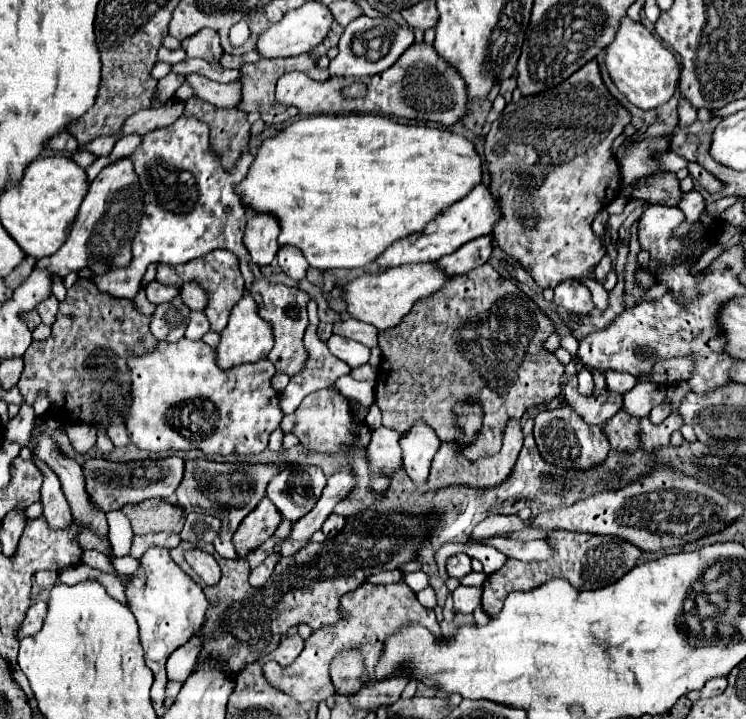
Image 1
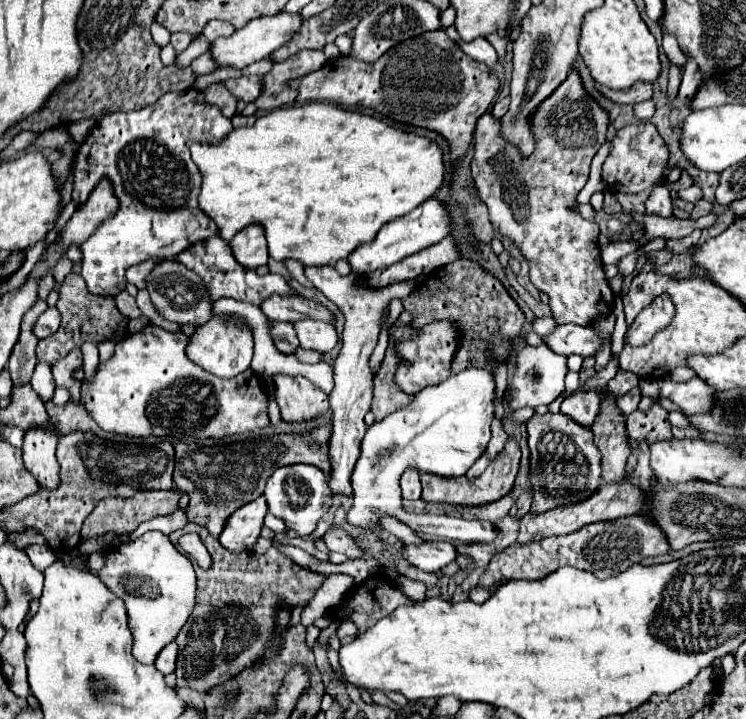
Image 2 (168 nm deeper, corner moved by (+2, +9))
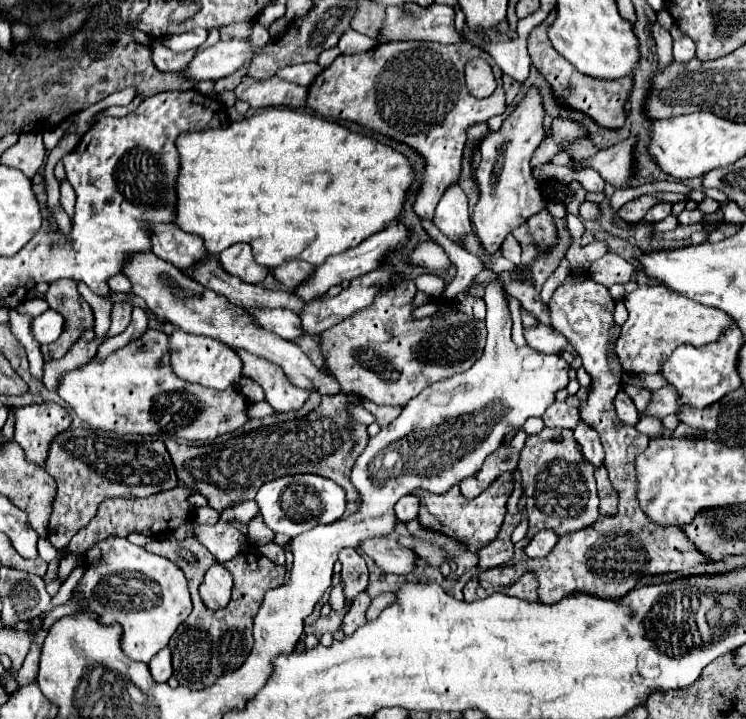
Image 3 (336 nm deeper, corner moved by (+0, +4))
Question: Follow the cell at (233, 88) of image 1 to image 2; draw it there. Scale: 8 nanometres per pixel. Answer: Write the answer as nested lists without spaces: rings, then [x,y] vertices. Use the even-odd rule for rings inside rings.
[[[242,76],[238,80],[226,80],[224,86],[244,102],[254,102],[262,94],[262,76]]]

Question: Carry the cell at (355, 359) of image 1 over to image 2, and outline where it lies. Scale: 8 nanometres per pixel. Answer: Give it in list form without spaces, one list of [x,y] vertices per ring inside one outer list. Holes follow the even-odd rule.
[[[298,320],[292,322],[296,336],[300,340],[300,346],[306,350],[316,350],[322,354],[328,354],[336,344],[338,336],[332,324],[318,322],[318,320]]]

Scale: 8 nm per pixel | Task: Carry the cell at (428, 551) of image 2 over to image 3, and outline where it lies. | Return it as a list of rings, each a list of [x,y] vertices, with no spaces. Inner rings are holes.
[[[378,537],[378,539],[368,539],[360,545],[364,553],[368,553],[380,569],[386,573],[396,573],[396,575],[408,575],[418,567],[418,555],[396,543],[396,539],[390,537]]]

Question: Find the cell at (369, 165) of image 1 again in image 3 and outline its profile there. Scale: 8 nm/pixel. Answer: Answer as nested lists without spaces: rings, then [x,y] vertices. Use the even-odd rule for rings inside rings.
[[[288,107],[264,109],[264,111],[258,111],[250,117],[246,117],[244,121],[236,121],[236,123],[230,123],[228,127],[220,127],[220,129],[184,133],[184,135],[180,135],[180,139],[176,139],[176,147],[178,147],[180,159],[182,159],[180,183],[176,185],[178,187],[176,191],[180,195],[180,215],[178,215],[176,225],[188,233],[200,235],[206,243],[206,249],[212,255],[222,253],[224,249],[228,249],[234,243],[250,243],[256,263],[270,267],[270,269],[280,267],[292,259],[302,259],[312,265],[322,265],[330,255],[338,255],[342,251],[348,251],[348,249],[360,245],[364,239],[382,231],[388,223],[398,219],[398,215],[408,199],[410,185],[414,181],[412,163],[406,159],[406,155],[402,155],[400,151],[394,151],[390,145],[384,145],[382,141],[378,141],[370,135],[364,135],[360,131],[352,131],[336,121],[330,121],[330,119],[324,119],[318,115],[310,115],[304,111],[288,109]]]

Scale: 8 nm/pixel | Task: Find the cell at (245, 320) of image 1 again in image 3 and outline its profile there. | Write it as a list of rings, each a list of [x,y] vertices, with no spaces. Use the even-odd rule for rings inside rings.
[[[176,329],[170,337],[170,361],[172,361],[172,369],[176,371],[176,375],[180,375],[184,381],[190,383],[200,383],[204,387],[212,387],[212,389],[226,389],[226,387],[238,387],[240,379],[244,377],[242,373],[242,359],[240,355],[210,337],[196,337],[190,333],[184,333],[180,329]]]

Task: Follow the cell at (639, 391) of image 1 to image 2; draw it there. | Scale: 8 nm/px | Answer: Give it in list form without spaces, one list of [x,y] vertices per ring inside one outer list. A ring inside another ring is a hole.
[[[634,388],[634,390],[630,390],[628,394],[616,398],[616,406],[618,406],[618,410],[620,410],[624,416],[632,414],[632,410],[638,408],[638,402],[640,402],[640,388]]]

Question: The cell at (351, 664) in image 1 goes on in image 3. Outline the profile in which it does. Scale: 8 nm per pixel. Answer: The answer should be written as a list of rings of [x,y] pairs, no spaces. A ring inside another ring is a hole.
[[[362,591],[356,599],[354,599],[354,603],[352,603],[352,607],[350,607],[350,611],[344,615],[344,619],[342,619],[342,623],[344,623],[344,633],[346,635],[352,635],[358,627],[362,627],[364,623],[366,623],[366,609],[368,609],[368,605],[370,605],[370,595],[366,593],[366,591]]]

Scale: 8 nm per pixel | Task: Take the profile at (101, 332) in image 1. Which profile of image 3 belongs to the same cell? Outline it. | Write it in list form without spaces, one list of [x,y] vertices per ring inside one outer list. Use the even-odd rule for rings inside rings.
[[[58,279],[50,283],[50,289],[44,293],[44,299],[54,311],[64,315],[66,319],[64,331],[58,337],[58,341],[40,347],[44,361],[48,361],[48,357],[64,357],[64,353],[84,335],[84,331],[94,329],[94,313],[92,307],[78,293],[76,283],[72,279]]]

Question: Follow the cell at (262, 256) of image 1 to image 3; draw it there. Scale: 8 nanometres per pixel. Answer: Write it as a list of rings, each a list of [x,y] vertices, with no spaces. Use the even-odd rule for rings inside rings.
[[[236,243],[220,253],[220,265],[230,275],[240,277],[246,283],[262,283],[270,273],[268,267],[262,267],[254,261],[252,247],[248,243]]]

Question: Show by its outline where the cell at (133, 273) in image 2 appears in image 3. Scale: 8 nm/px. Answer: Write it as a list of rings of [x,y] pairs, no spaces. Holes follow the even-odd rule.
[[[120,273],[110,279],[110,289],[116,293],[128,293],[132,289],[132,285],[130,285],[130,279],[124,273]]]

